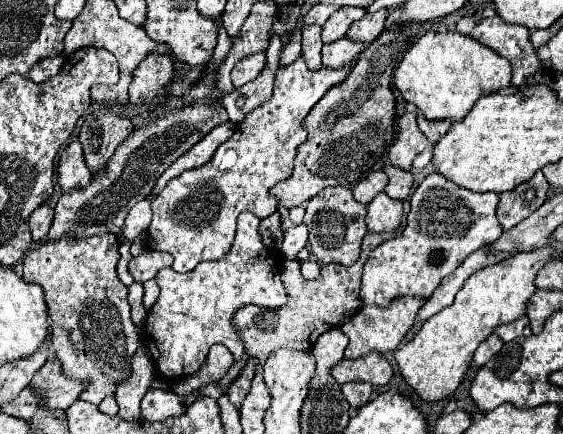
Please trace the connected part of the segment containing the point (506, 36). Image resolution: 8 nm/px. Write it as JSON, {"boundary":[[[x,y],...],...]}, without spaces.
{"boundary":[[[488,17],[482,19],[470,35],[512,63],[512,87],[520,89],[540,67],[536,49],[530,43],[530,33],[522,25],[510,25],[500,17]]]}

